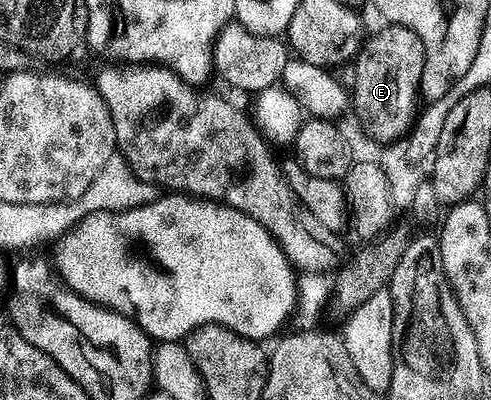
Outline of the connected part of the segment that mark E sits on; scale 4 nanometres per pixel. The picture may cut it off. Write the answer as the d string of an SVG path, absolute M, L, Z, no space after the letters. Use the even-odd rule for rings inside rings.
M382 24L378 33L364 38L363 44L357 51L355 60L352 62L353 87L351 85L351 109L357 112L361 125L365 128L364 136L380 143L390 143L402 140L413 121L413 112L419 102L419 90L421 87L421 72L425 66L425 48L421 40L402 25Z

